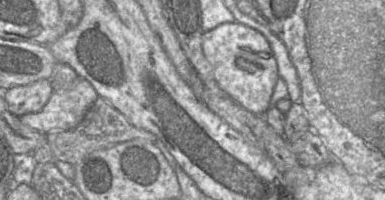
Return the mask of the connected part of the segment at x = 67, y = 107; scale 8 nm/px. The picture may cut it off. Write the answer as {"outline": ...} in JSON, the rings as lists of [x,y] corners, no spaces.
{"outline":[[[80,78],[72,88],[54,91],[40,111],[22,115],[20,120],[43,134],[70,130],[83,120],[97,98],[91,83]]]}

